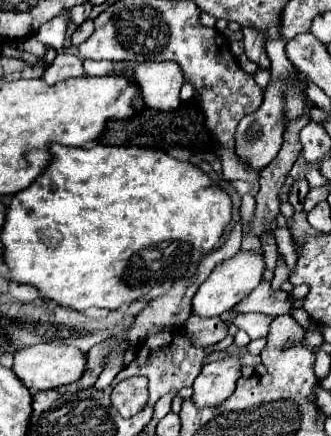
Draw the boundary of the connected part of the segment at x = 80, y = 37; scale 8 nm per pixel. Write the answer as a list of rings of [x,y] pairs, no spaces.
[[[86,19],[82,25],[78,25],[76,33],[72,33],[72,45],[78,47],[80,43],[84,43],[92,35],[92,31],[94,31],[94,23],[92,19]]]

